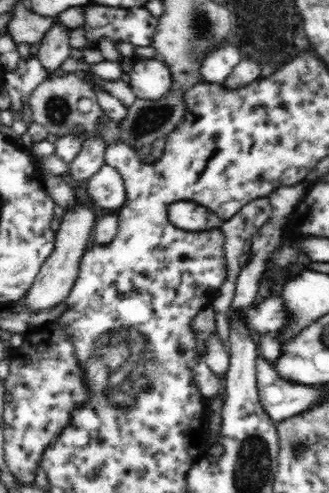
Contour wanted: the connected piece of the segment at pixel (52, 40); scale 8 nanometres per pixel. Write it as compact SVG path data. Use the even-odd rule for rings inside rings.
M56 18L53 25L45 31L43 39L39 41L37 58L46 69L47 76L54 76L53 73L63 65L63 61L70 57L72 47L69 46L69 33L71 29L58 23Z

